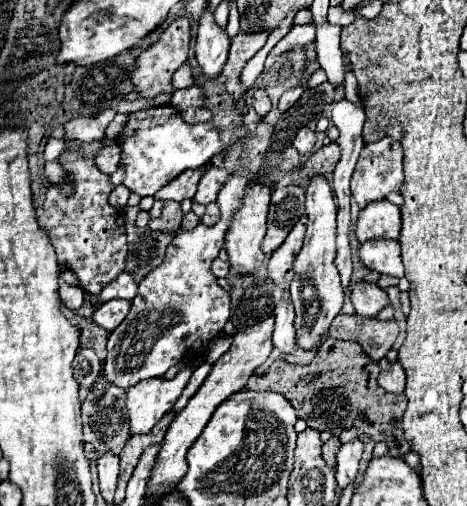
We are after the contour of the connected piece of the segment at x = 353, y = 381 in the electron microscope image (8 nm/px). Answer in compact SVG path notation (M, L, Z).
M328 339L318 349L312 365L302 367L274 361L262 375L252 375L246 387L250 391L274 391L284 395L296 409L298 417L302 417L312 429L328 429L332 435L340 435L344 429L356 427L374 441L384 441L390 447L392 457L406 457L410 451L410 445L402 433L406 401L400 395L384 391L378 385L378 373L378 363L368 359L358 343Z

